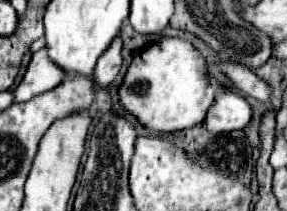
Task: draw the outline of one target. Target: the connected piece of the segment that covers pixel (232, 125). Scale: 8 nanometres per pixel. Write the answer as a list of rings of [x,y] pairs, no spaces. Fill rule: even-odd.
[[[222,90],[210,106],[204,126],[210,132],[232,132],[244,128],[252,118],[252,106],[238,90]]]

